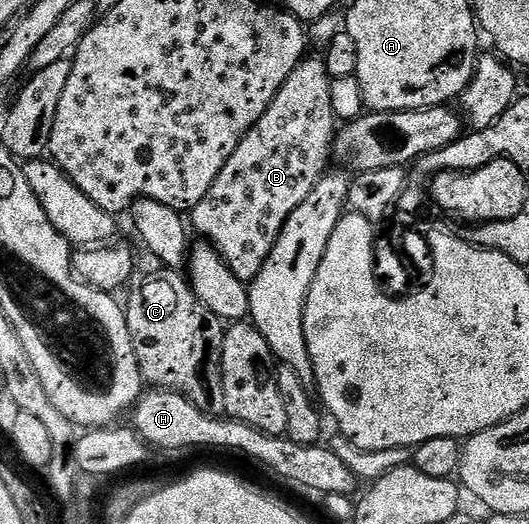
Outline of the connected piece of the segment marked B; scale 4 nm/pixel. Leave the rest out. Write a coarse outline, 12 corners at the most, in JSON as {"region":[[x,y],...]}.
{"region":[[308,56],[189,225],[249,283],[328,172],[331,76]]}

